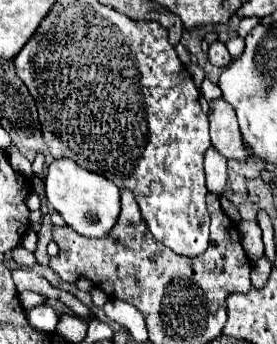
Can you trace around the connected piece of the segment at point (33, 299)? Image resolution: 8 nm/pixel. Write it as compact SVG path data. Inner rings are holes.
M22 291L20 293L20 303L22 303L22 309L30 309L34 305L46 303L46 297L38 295L38 293L32 293L32 291Z

